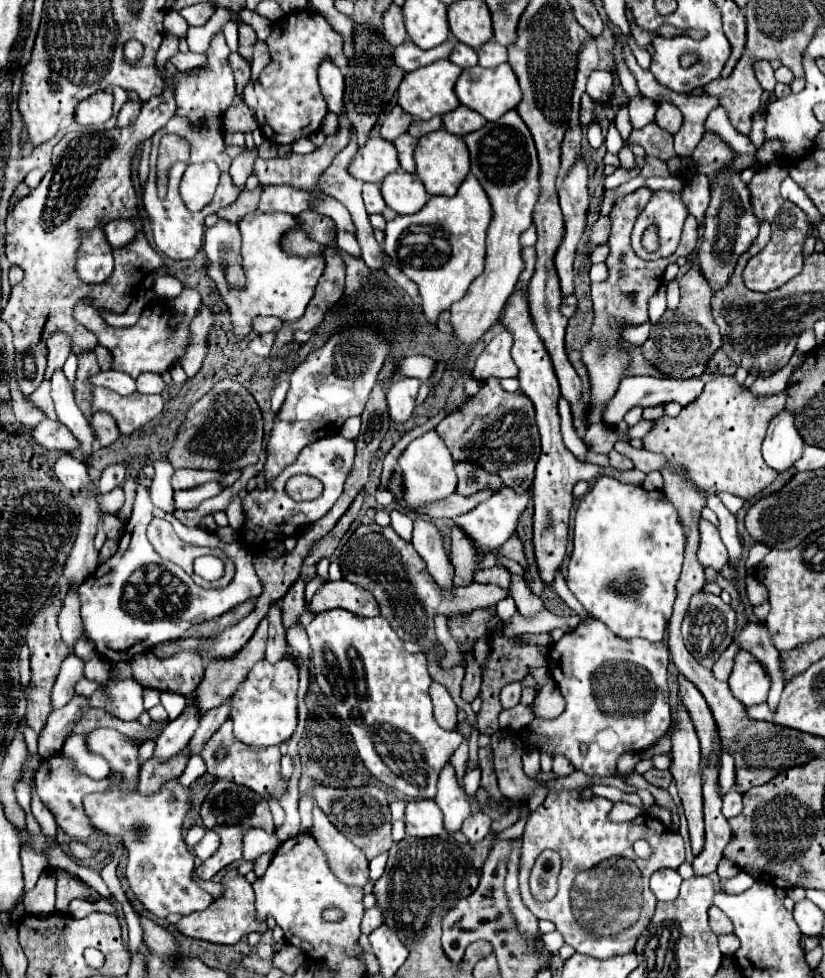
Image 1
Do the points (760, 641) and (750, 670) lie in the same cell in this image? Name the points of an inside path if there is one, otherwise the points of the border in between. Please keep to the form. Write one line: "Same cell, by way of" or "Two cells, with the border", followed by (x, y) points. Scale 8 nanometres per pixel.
Two cells, with the border (740, 649), (750, 652), (757, 659), (757, 662), (760, 662), (760, 665), (765, 667), (767, 674), (769, 674), (771, 687), (767, 701)

